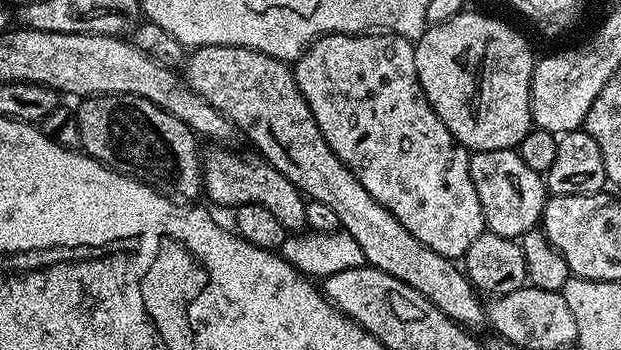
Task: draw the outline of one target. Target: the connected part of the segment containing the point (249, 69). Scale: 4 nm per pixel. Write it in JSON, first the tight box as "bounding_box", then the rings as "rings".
{"bounding_box":[181,44,484,330],"rings":[[[218,44],[194,49],[186,57],[181,75],[188,87],[201,98],[205,98],[209,106],[218,110],[238,131],[240,128],[251,139],[251,144],[255,147],[252,149],[270,162],[278,172],[285,174],[285,178],[293,182],[293,186],[297,186],[304,197],[325,202],[325,206],[330,206],[336,212],[340,229],[348,232],[357,241],[357,246],[361,246],[361,254],[365,254],[370,267],[385,270],[385,274],[393,274],[393,278],[401,278],[401,282],[425,294],[425,298],[429,298],[429,302],[437,306],[437,310],[441,310],[450,320],[464,328],[476,330],[475,328],[484,327],[484,301],[467,279],[464,269],[456,261],[437,254],[437,250],[429,250],[429,246],[417,242],[417,238],[413,238],[413,234],[409,234],[409,230],[405,230],[405,226],[401,226],[401,222],[397,222],[397,218],[393,218],[393,214],[389,214],[389,210],[385,210],[385,206],[381,206],[381,202],[377,202],[373,194],[369,194],[369,190],[365,190],[359,179],[333,154],[297,86],[295,73],[288,61],[261,54],[257,50]]]}

